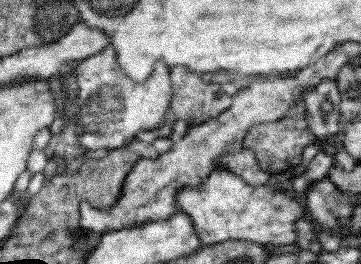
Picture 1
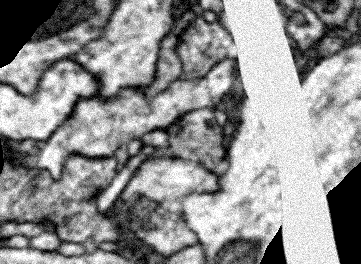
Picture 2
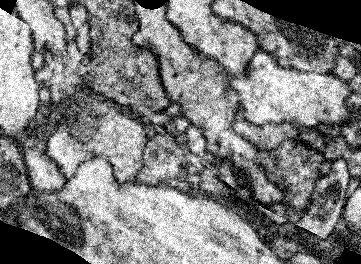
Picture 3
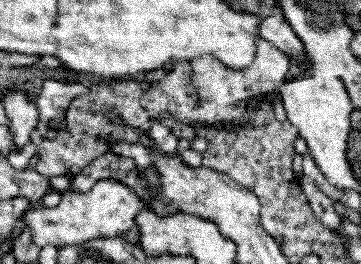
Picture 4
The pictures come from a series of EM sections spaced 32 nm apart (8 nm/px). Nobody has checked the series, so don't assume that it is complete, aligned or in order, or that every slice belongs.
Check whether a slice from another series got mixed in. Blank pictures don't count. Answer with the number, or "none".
none

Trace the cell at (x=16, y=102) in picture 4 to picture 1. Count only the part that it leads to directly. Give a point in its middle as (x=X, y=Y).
(x=357, y=137)

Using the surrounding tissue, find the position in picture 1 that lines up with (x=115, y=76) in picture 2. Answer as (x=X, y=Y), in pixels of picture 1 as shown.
(x=205, y=203)

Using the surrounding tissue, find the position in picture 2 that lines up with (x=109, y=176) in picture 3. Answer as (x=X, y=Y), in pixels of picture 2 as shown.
(x=209, y=197)

